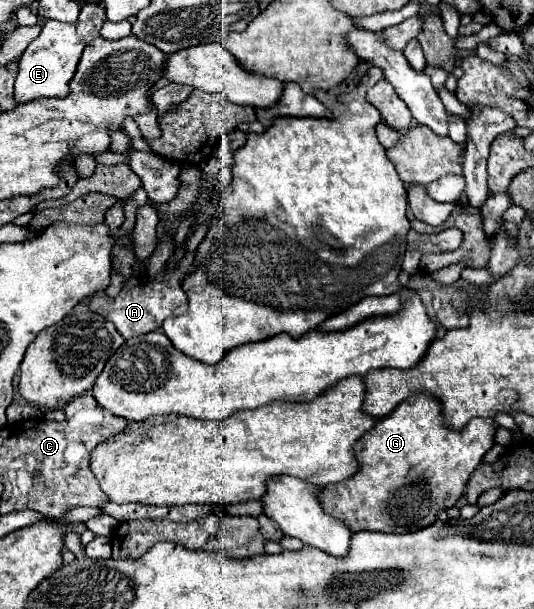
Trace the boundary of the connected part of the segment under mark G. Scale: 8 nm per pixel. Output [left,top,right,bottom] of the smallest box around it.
[320,394,496,534]

